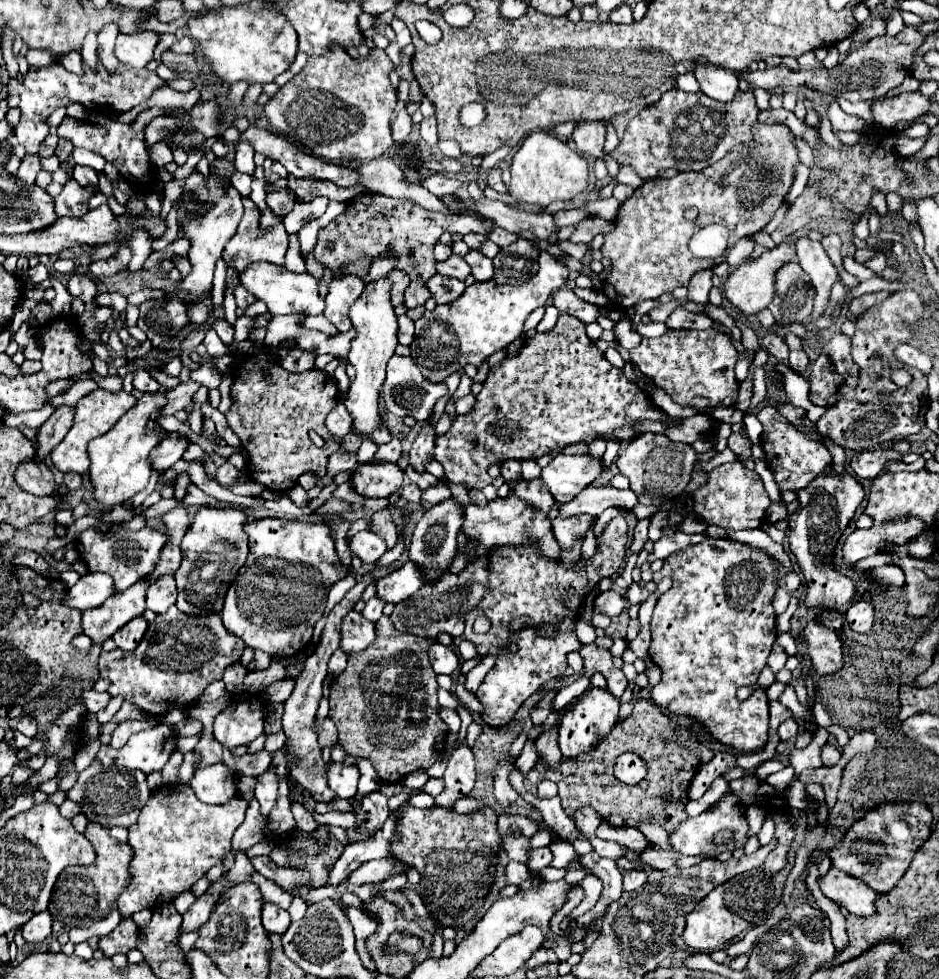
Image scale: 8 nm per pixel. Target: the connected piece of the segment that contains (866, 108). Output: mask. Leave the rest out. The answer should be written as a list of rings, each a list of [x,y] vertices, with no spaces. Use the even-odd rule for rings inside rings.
[[[837,98],[837,104],[841,106],[841,110],[843,110],[845,114],[859,116],[859,118],[863,118],[865,122],[873,122],[873,118],[871,118],[871,102],[857,102],[857,104],[851,104],[851,102],[843,100],[843,98]]]

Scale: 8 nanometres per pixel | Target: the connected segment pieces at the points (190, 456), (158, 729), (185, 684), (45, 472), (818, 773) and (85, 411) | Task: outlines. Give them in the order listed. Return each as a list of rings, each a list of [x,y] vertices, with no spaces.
[[[191,443],[189,444],[184,457],[182,459],[186,461],[193,461],[196,458],[202,458],[205,460],[206,467],[205,467],[205,473],[206,475],[210,476],[211,479],[216,479],[216,473],[212,473],[212,464],[211,464],[211,457],[209,454],[207,454],[199,445]]]
[[[157,724],[151,730],[133,734],[129,742],[119,750],[103,746],[97,754],[97,760],[105,766],[141,770],[145,774],[151,774],[165,766],[175,748],[177,748],[177,736],[173,734],[171,726]]]
[[[173,606],[151,622],[145,638],[133,652],[119,648],[101,652],[99,678],[111,682],[107,690],[111,698],[123,696],[123,700],[137,704],[147,714],[163,716],[167,710],[185,710],[191,702],[197,702],[211,682],[221,680],[227,666],[239,662],[243,650],[245,644],[225,630],[219,614],[183,614]]]
[[[21,462],[15,472],[15,482],[35,496],[53,494],[53,472],[45,466],[45,462]]]
[[[839,760],[835,766],[829,766],[829,768],[821,766],[817,770],[803,770],[797,780],[801,780],[803,784],[819,784],[819,786],[823,786],[825,806],[829,810],[837,802],[837,790],[839,790],[845,766],[847,766],[847,760]]]
[[[95,390],[91,394],[87,394],[85,398],[79,400],[77,404],[77,414],[75,414],[75,422],[73,422],[73,428],[67,432],[67,436],[63,438],[63,442],[59,442],[59,446],[55,446],[55,450],[51,452],[51,460],[55,464],[55,468],[59,468],[61,472],[79,472],[79,474],[85,474],[89,470],[89,454],[87,454],[87,444],[109,432],[117,420],[131,408],[135,406],[137,398],[129,392],[109,392],[109,390]]]

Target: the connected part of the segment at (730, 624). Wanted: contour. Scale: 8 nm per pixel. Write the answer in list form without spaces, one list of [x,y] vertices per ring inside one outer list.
[[[705,540],[701,544],[695,546],[687,546],[681,552],[673,552],[663,560],[663,568],[653,576],[655,582],[659,582],[661,578],[671,576],[673,578],[673,586],[671,590],[667,590],[665,594],[661,594],[661,598],[657,600],[655,612],[653,612],[653,620],[651,620],[651,646],[649,646],[649,658],[655,666],[661,668],[661,682],[657,686],[651,688],[651,702],[655,702],[657,706],[665,708],[665,712],[675,714],[675,716],[687,716],[693,722],[697,722],[701,726],[701,730],[705,730],[713,740],[733,748],[735,752],[755,752],[761,750],[767,744],[767,732],[769,732],[769,700],[763,688],[755,688],[755,692],[751,694],[751,698],[747,698],[745,702],[735,702],[735,692],[741,686],[749,686],[749,684],[757,684],[757,678],[761,674],[761,670],[767,664],[767,656],[771,652],[771,646],[777,638],[777,628],[775,628],[775,610],[771,606],[775,588],[777,588],[777,562],[773,558],[769,558],[763,550],[759,548],[751,548],[745,546],[741,542],[733,542],[733,540]]]

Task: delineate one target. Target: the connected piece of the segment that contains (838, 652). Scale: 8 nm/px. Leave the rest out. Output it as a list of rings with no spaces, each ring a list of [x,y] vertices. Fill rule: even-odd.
[[[811,620],[801,636],[807,646],[813,670],[817,674],[827,676],[843,668],[843,650],[837,632],[825,628],[817,620]]]

